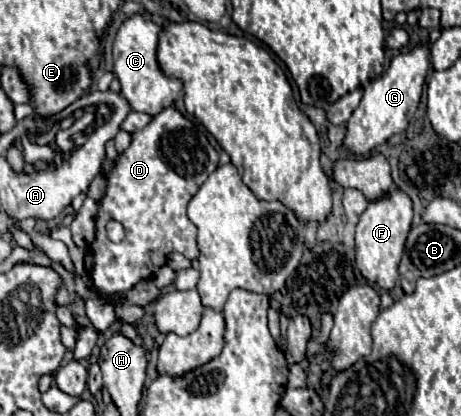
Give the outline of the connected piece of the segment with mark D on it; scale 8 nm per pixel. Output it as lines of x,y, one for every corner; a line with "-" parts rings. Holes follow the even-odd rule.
167,106
157,116
153,116
153,120
143,130
133,134
131,146
123,154
119,154
115,168
107,176
107,190
99,202
99,214
97,214
97,238
89,244
95,258
91,280
99,292
113,294
113,292
131,290
139,280
151,278
165,264
171,252
181,252
189,260
199,256
199,248
195,240
197,230
193,222
187,218
185,208
193,198
193,194
199,190
199,186
217,168
217,164
219,164
219,154
209,144
205,130
193,124
189,118
185,118
175,106
-
107,220
117,220
123,224
125,238
119,244
107,238
107,228
105,228

